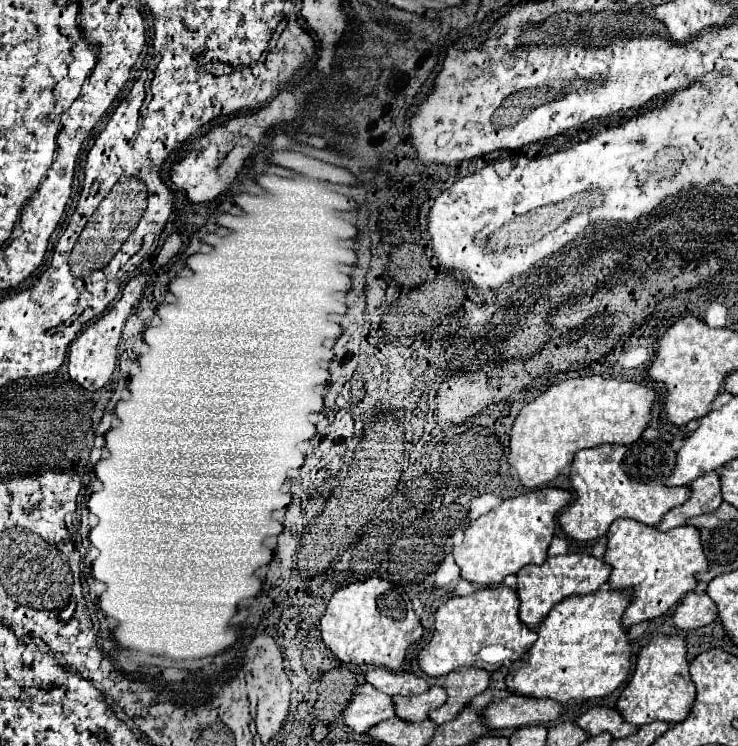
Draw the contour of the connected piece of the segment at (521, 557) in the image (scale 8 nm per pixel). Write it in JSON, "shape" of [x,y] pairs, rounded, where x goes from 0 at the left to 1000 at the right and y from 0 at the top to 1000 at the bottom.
{"shape":[[[725,654],[714,662],[684,668],[679,678],[649,692],[633,710],[625,732],[614,735],[625,772],[641,783],[679,783],[687,769],[701,769],[714,756],[736,756],[752,718],[752,692],[774,673],[774,660],[760,654]]]}

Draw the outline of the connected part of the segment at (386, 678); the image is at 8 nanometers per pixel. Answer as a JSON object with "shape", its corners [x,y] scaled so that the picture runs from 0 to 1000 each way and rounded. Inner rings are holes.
{"shape":[[[503,895],[495,909],[511,925],[530,933],[535,930],[557,933],[557,930],[573,930],[581,925],[581,917],[573,909],[562,906],[560,901],[530,901],[524,895]]]}

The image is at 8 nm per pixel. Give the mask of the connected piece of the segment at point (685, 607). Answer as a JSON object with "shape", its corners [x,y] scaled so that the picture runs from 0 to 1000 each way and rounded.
{"shape":[[[936,794],[925,802],[925,807],[915,818],[915,839],[923,845],[939,845],[972,831],[969,807],[958,796]]]}

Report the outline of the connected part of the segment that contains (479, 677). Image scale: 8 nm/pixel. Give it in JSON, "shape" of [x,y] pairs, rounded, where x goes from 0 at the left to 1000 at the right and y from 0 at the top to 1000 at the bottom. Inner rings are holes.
{"shape":[[[644,893],[622,895],[617,901],[611,901],[600,914],[600,922],[606,925],[608,936],[598,949],[587,952],[581,957],[581,962],[589,971],[617,965],[617,960],[638,941],[641,933],[660,925],[663,914],[665,914],[665,903],[660,898],[652,898],[652,895],[644,895]]]}

